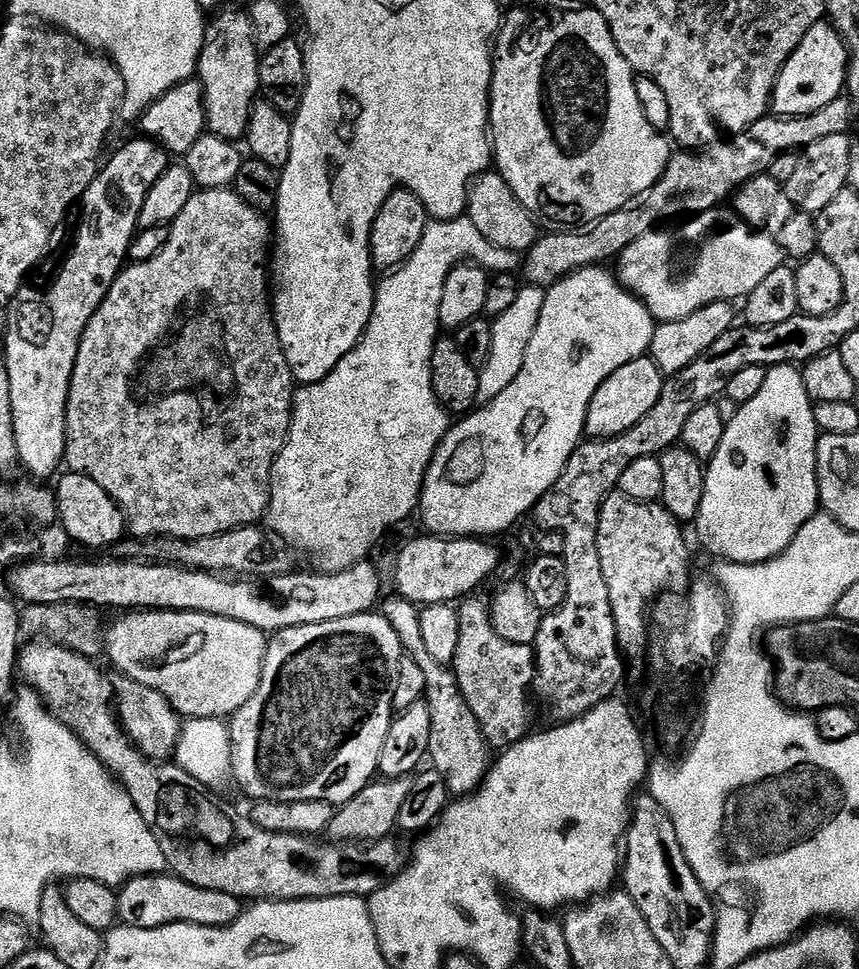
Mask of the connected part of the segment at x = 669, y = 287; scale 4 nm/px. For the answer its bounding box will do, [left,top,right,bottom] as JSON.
[618,211,786,322]

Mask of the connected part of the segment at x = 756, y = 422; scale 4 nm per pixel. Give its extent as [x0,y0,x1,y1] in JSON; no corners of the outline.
[694,364,821,564]

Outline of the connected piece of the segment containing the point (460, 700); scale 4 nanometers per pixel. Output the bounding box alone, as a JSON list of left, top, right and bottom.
[381,598,492,796]

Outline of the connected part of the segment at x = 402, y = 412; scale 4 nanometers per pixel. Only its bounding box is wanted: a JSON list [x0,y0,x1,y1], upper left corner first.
[270,215,522,572]

